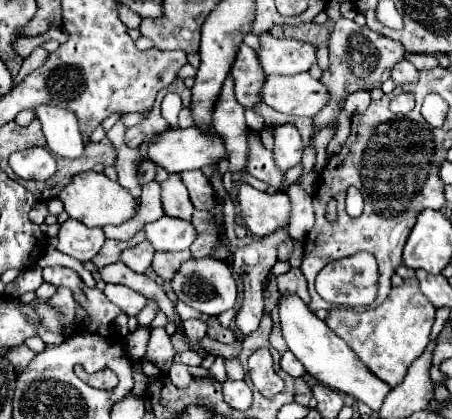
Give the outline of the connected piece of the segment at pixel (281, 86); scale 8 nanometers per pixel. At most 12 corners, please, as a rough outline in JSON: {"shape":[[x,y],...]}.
{"shape":[[310,72],[270,74],[262,102],[290,116],[314,116],[326,88]]}

